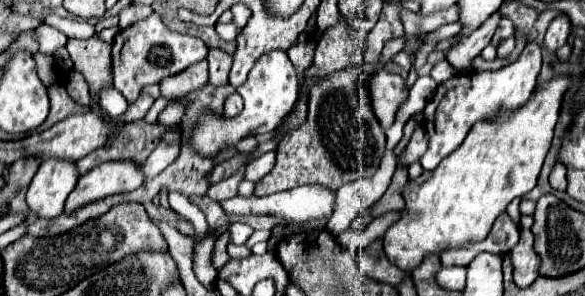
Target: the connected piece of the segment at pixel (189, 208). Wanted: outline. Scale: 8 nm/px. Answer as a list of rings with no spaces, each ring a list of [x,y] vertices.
[[[170,193],[168,195],[168,201],[170,201],[170,207],[180,217],[184,217],[186,221],[190,221],[196,227],[198,241],[201,241],[206,236],[206,231],[208,231],[208,223],[206,223],[206,217],[204,217],[202,209],[198,205],[190,203],[190,199],[188,197],[182,197],[180,193]]]

